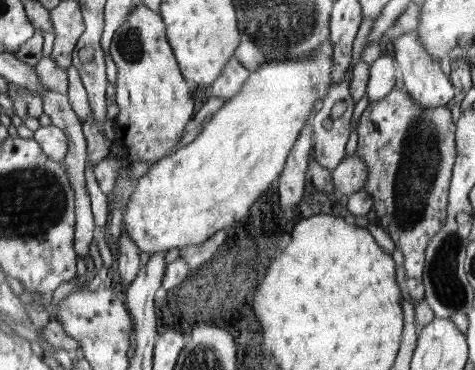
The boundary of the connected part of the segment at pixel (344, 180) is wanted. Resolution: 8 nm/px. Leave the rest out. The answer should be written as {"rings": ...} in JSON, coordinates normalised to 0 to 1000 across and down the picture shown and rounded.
{"rings":[[[756,327],[747,332],[747,343],[739,351],[735,378],[731,381],[731,408],[726,427],[714,441],[714,449],[701,459],[697,489],[707,505],[705,524],[739,530],[752,522],[771,500],[773,451],[760,422],[747,419],[752,397],[752,341]]]}

